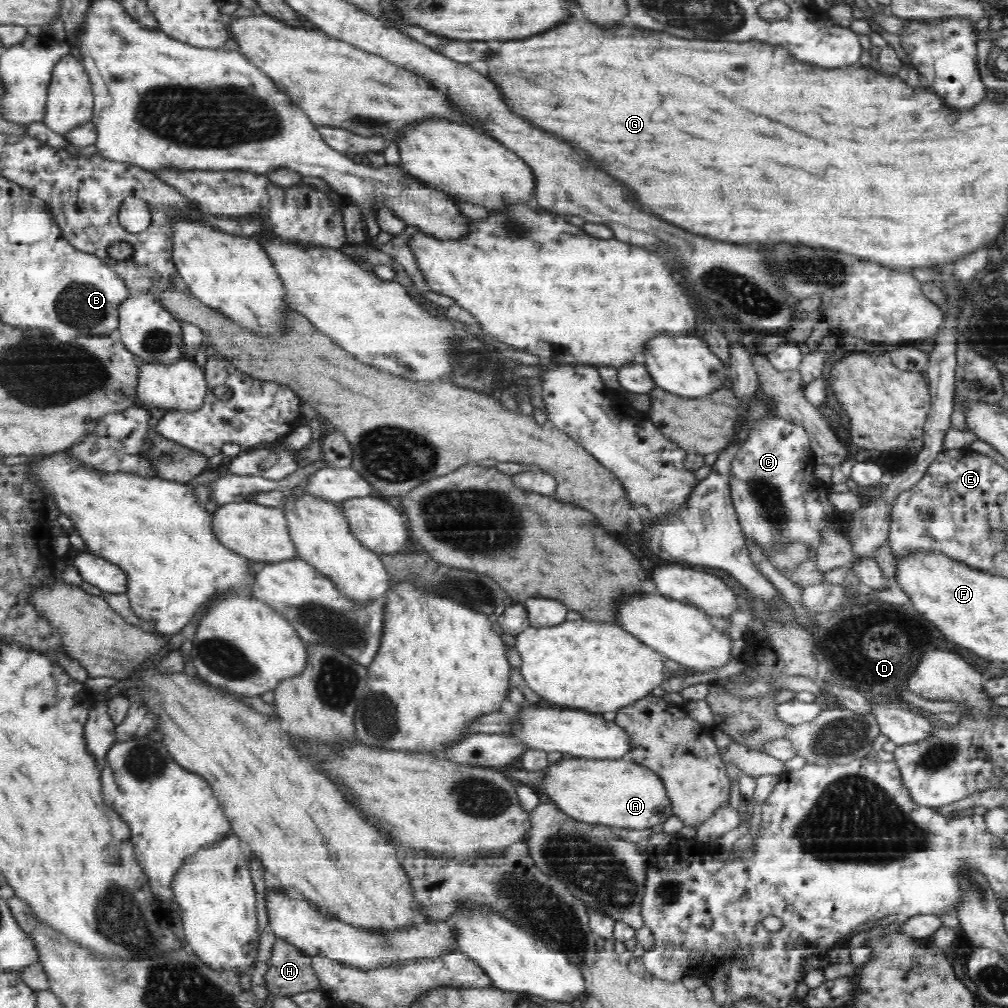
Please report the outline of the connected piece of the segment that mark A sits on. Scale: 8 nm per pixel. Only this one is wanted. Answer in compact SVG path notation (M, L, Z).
M574 757L570 760L560 760L556 764L550 764L543 769L543 781L541 790L536 788L542 801L550 800L574 819L587 824L602 824L618 830L639 829L644 830L665 823L668 818L674 816L671 807L671 799L668 798L663 779L655 771L634 763L628 758L618 760L594 760L592 758Z

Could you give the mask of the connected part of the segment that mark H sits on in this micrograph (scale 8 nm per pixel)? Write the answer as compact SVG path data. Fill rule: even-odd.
M276 937L269 969L263 977L265 990L281 996L292 996L310 990L322 991L312 967L312 960L312 957L304 954L299 948Z

